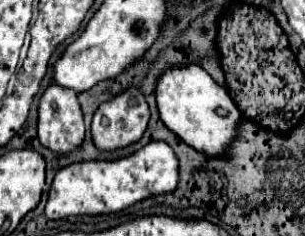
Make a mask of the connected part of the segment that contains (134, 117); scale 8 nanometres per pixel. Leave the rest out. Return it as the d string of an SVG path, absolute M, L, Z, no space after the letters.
M129 89L117 97L113 97L111 101L103 103L97 113L93 115L93 123L91 123L91 137L93 137L93 143L97 149L101 151L115 151L115 149L123 149L131 143L137 143L145 129L147 129L147 123L149 123L149 105L143 97L143 93L139 89Z

